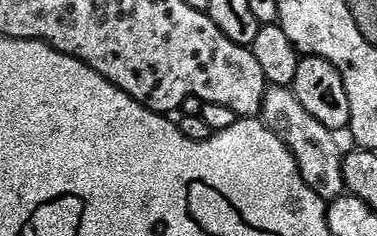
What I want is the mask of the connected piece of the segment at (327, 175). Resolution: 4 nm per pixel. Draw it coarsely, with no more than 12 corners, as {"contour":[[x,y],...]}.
{"contour":[[269,86],[259,119],[325,203],[341,197],[344,154],[287,86]]}

